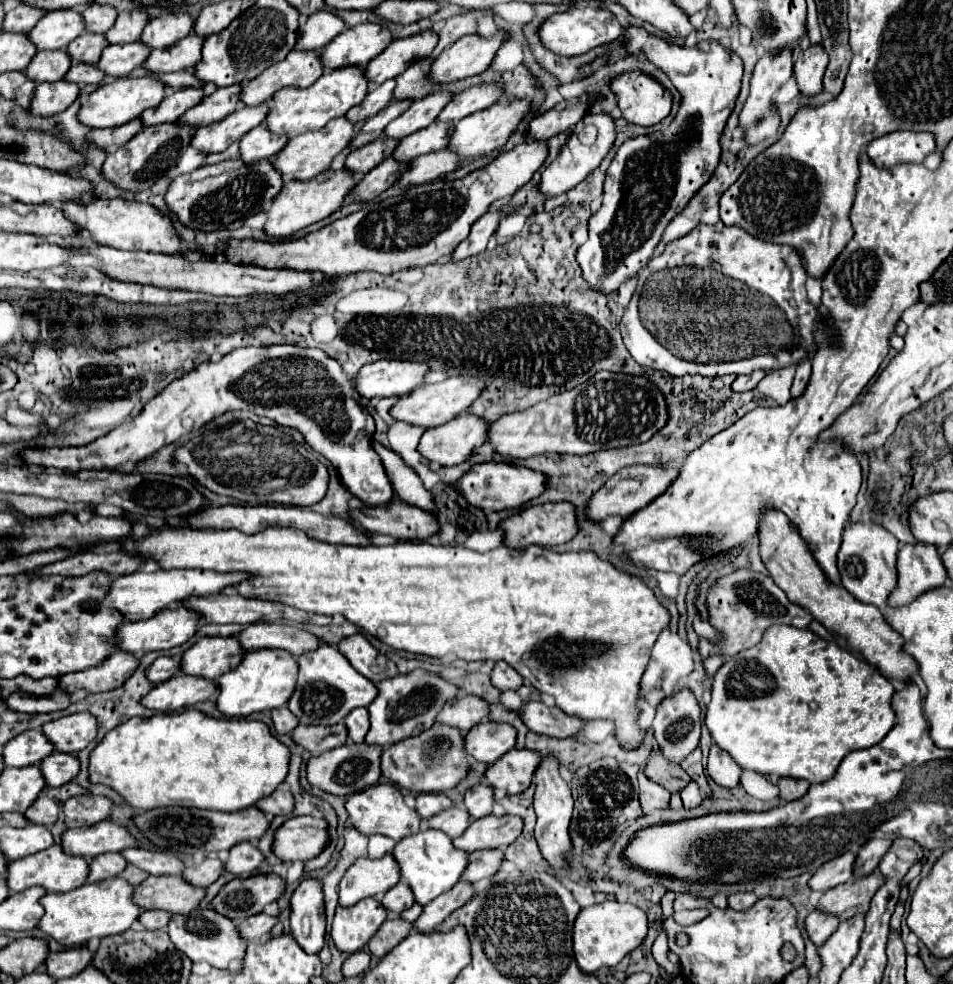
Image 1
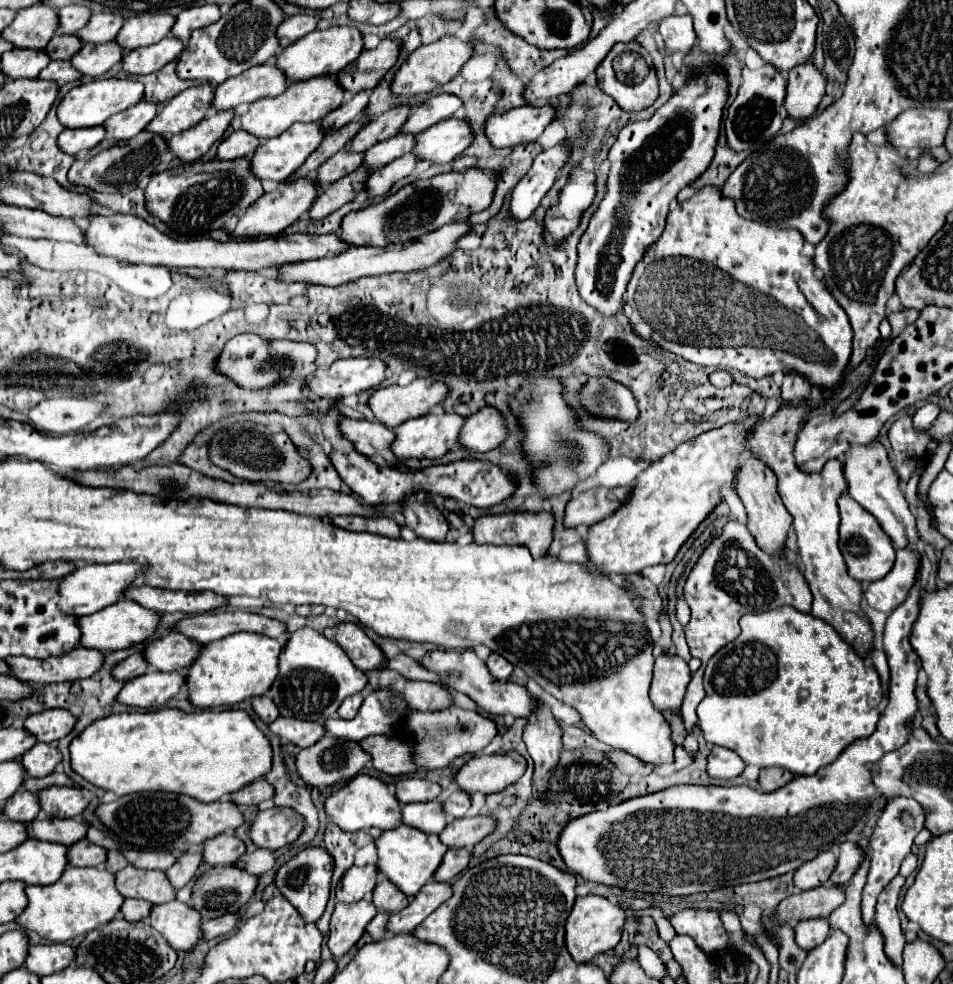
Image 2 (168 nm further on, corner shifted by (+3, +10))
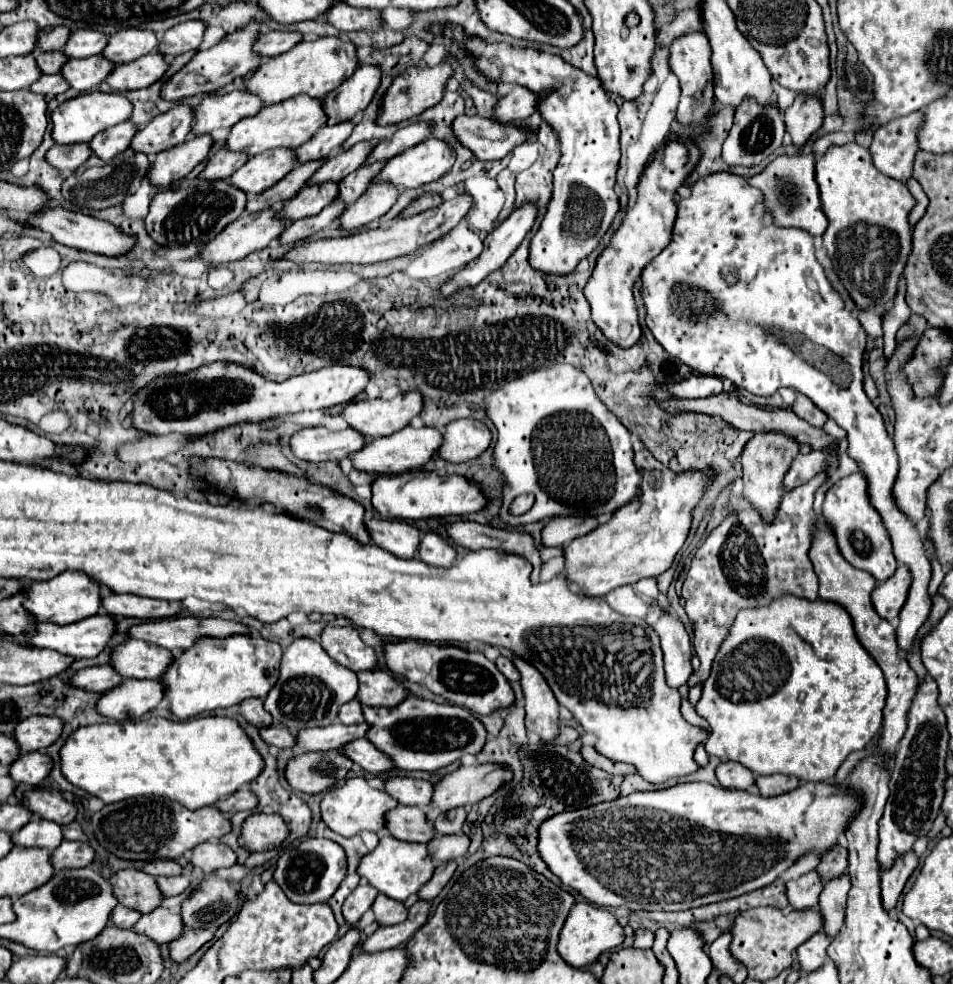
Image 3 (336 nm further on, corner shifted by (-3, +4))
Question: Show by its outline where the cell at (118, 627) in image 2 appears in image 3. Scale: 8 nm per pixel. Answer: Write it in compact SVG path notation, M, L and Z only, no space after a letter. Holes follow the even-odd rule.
M97 614L67 626L41 622L37 624L33 646L51 648L73 658L95 658L107 648L115 626L117 622L111 614Z

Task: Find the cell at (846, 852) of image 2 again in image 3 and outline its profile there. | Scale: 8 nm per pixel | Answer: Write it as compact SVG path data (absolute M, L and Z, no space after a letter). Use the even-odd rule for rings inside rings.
M843 874L839 878L831 878L821 896L819 896L819 910L823 914L825 920L825 932L833 938L837 934L837 930L841 930L843 920L845 920L845 900L849 894L851 882L849 876Z

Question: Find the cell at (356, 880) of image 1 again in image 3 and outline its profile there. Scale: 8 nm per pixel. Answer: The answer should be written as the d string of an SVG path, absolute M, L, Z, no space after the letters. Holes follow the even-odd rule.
M359 884L353 894L349 894L349 898L343 902L343 916L349 924L357 924L359 918L363 916L363 912L373 904L377 896L377 890L373 890L373 886L367 884Z

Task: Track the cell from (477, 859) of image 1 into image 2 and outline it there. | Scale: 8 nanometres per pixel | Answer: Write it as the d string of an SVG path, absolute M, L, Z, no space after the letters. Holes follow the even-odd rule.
M451 848L451 850L447 850L445 856L443 856L443 864L439 864L433 880L435 882L449 882L463 868L467 868L469 860L471 860L471 852L465 850L465 848Z

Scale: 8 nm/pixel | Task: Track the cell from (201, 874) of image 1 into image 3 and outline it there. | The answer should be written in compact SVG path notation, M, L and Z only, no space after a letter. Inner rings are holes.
M179 874L179 876L169 876L169 878L157 878L157 884L165 896L177 896L189 888L191 880L185 874Z

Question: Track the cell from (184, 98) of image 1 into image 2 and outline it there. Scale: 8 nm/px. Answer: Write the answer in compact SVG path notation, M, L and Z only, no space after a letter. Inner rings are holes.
M139 102L131 108L127 108L125 112L119 112L115 116L111 116L111 120L107 120L107 124L103 124L105 134L111 136L111 140L121 142L121 140L129 140L135 134L139 134L157 114L157 104L153 102Z

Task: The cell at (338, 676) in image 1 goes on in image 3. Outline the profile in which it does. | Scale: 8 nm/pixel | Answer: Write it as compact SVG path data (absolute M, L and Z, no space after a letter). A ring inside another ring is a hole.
M297 638L285 650L279 670L279 680L265 698L265 710L275 722L289 726L289 730L299 732L303 728L329 726L337 720L339 708L357 696L359 682L357 674L345 666L339 666L323 646L311 638Z

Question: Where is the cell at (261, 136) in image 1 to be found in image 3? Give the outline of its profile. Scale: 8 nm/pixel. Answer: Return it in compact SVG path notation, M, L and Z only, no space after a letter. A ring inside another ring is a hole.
M221 148L215 156L209 158L209 162L207 162L205 170L203 170L203 176L207 180L227 180L247 160L249 160L249 156L245 152L233 152L229 148Z

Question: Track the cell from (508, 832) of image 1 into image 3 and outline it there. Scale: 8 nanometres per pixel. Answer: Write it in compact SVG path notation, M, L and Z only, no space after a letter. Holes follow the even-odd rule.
M449 834L449 836L435 836L433 842L427 844L429 854L437 862L447 862L465 856L471 840L467 834Z

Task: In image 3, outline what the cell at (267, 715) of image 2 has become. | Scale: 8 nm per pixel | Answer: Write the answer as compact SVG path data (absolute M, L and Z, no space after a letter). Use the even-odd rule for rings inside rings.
M249 698L247 702L241 702L241 714L257 728L267 728L273 724L273 716L269 716L269 712L263 708L261 698Z

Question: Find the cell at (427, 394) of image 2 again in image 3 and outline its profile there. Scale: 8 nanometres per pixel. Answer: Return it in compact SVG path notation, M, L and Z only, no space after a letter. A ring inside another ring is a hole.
M411 390L391 400L369 398L351 402L343 410L343 418L349 422L351 428L363 432L365 436L379 438L405 428L411 422L411 418L421 414L421 410L423 410L421 392Z

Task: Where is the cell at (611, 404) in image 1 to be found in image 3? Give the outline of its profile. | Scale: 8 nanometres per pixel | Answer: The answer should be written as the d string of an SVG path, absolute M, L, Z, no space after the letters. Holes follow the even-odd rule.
M465 418L445 428L445 442L437 452L447 462L471 462L479 458L491 444L491 432L481 420Z

